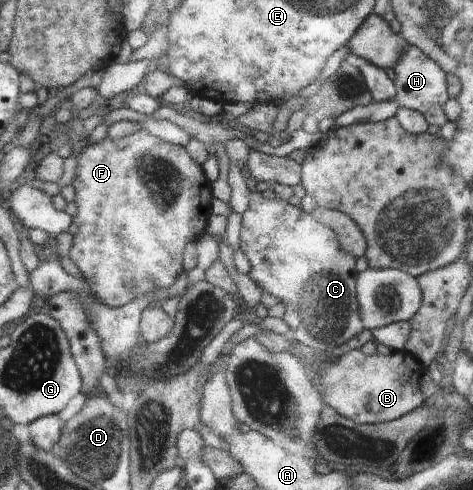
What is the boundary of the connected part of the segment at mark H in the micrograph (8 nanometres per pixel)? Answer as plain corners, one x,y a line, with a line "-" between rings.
406,43
400,62
390,71
396,88
396,102
401,107
422,113
431,126
441,128
447,122
443,104
449,99
447,94
447,75
431,58
423,54
415,45

